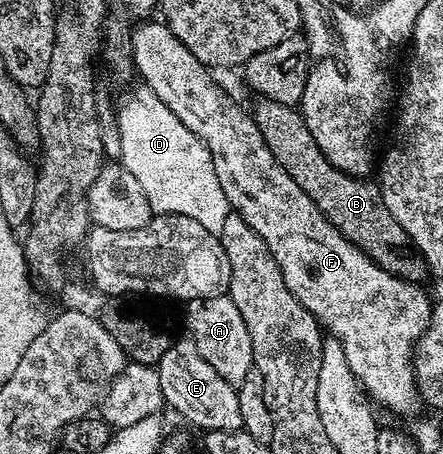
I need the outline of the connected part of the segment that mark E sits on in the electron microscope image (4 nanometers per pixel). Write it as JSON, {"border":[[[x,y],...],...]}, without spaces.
{"border":[[[182,339],[171,343],[169,350],[165,350],[165,358],[161,358],[157,365],[164,405],[184,416],[193,427],[203,428],[204,433],[240,431],[243,423],[236,385],[225,382],[225,378],[221,378],[221,374],[197,354],[197,346],[193,346],[191,339]]]}

